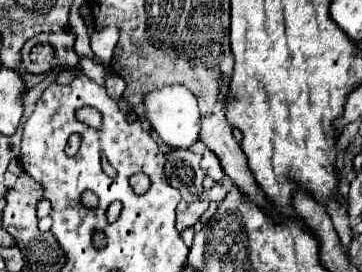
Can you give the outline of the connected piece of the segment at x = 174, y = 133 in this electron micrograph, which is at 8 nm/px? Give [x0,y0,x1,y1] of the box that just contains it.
[143,86,199,148]

